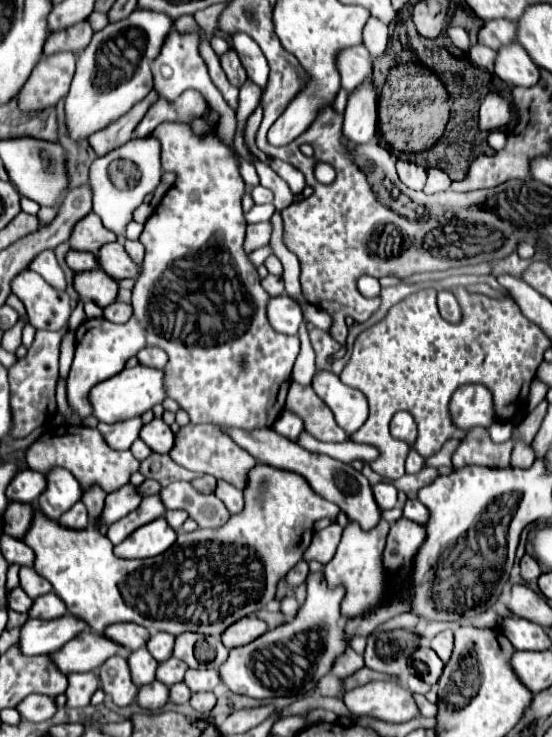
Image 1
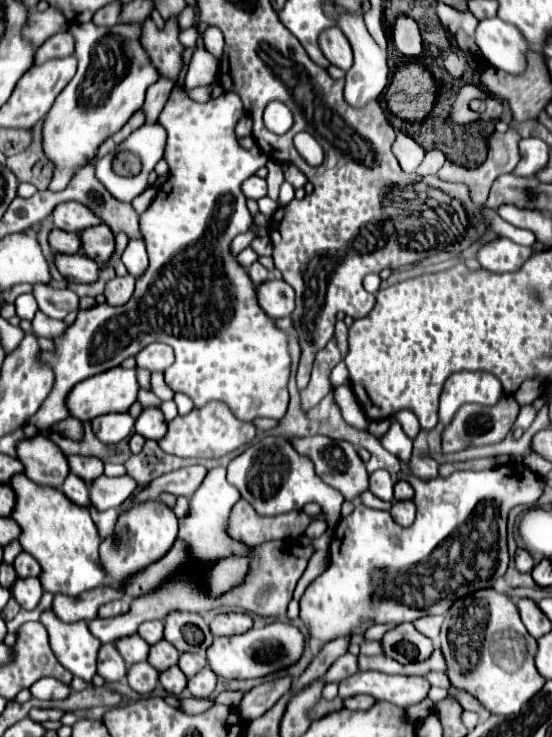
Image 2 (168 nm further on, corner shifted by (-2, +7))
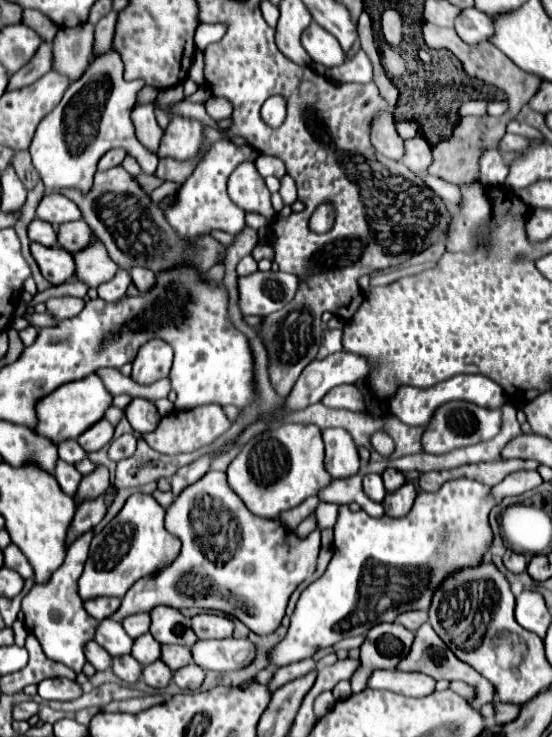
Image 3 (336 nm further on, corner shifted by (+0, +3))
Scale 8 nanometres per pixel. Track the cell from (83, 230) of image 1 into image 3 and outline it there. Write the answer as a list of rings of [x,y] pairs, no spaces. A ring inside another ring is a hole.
[[[47,192],[43,194],[39,206],[37,206],[37,218],[49,222],[53,228],[59,228],[63,222],[79,220],[81,212],[73,200],[59,192]]]

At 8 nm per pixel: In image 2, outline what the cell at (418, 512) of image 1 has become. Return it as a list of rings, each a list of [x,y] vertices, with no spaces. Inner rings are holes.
[[[399,480],[395,484],[395,500],[413,500],[413,496],[415,496],[415,490],[405,480]]]

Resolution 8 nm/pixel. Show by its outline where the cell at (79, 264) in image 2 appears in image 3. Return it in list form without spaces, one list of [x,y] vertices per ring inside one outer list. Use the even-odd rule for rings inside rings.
[[[31,242],[31,254],[43,278],[49,280],[51,284],[63,284],[73,278],[75,262],[67,250],[59,246],[43,246],[43,244]]]

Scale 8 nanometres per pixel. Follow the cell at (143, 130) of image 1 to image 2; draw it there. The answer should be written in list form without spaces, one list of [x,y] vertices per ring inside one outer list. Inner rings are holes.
[[[205,48],[195,50],[193,60],[189,64],[185,86],[187,88],[197,88],[197,86],[207,86],[207,84],[215,82],[217,68],[219,68],[219,60],[215,56],[211,56]]]

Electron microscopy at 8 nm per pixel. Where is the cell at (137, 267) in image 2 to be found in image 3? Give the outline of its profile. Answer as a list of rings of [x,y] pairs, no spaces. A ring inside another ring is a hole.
[[[135,266],[135,268],[131,270],[131,278],[133,278],[135,286],[137,286],[141,292],[149,292],[149,288],[155,286],[155,274],[153,274],[151,270],[147,270],[147,268]]]

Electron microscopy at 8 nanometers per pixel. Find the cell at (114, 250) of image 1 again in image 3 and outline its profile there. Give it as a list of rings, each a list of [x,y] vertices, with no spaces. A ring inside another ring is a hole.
[[[75,220],[75,222],[65,222],[57,230],[57,244],[65,248],[67,252],[77,252],[79,248],[85,248],[91,242],[91,228],[87,226],[85,220]]]

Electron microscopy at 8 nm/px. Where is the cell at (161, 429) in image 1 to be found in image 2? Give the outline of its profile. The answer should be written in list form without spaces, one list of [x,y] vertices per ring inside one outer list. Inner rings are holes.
[[[145,408],[135,422],[135,432],[147,440],[161,440],[167,434],[167,422],[159,408]]]

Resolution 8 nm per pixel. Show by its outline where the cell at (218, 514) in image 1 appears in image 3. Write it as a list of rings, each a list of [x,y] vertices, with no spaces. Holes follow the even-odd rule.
[[[319,502],[319,508],[315,510],[315,514],[317,514],[319,528],[331,528],[335,526],[335,520],[337,520],[337,506],[329,502]]]

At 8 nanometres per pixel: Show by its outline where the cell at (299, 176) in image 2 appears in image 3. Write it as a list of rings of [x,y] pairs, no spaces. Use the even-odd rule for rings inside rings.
[[[283,176],[281,178],[279,194],[281,194],[281,198],[283,198],[283,202],[287,206],[291,206],[297,200],[297,188],[295,188],[295,180],[291,180],[291,176]]]

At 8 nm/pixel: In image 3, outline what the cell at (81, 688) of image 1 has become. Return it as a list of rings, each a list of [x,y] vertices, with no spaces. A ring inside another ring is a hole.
[[[87,532],[87,536],[81,536],[79,540],[75,540],[75,544],[71,544],[71,548],[67,550],[67,556],[61,568],[53,572],[45,584],[35,584],[29,590],[29,594],[21,600],[21,610],[25,614],[25,626],[39,640],[39,644],[43,646],[43,652],[51,660],[67,664],[77,674],[83,670],[83,664],[85,664],[83,646],[85,642],[93,640],[95,628],[97,628],[97,620],[87,616],[83,608],[83,600],[77,594],[77,580],[83,572],[83,564],[87,560],[91,538],[93,538],[93,532]]]

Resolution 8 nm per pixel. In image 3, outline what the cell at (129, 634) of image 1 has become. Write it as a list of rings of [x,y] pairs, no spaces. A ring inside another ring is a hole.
[[[97,596],[93,600],[85,600],[83,606],[85,610],[95,618],[95,620],[103,620],[109,618],[117,608],[119,608],[121,600],[119,598],[109,598],[109,596]]]

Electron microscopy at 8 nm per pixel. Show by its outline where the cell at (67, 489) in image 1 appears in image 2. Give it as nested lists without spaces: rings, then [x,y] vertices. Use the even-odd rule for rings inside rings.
[[[41,434],[19,442],[17,458],[25,464],[25,476],[39,486],[59,490],[71,472],[61,450],[55,444],[49,444]]]

